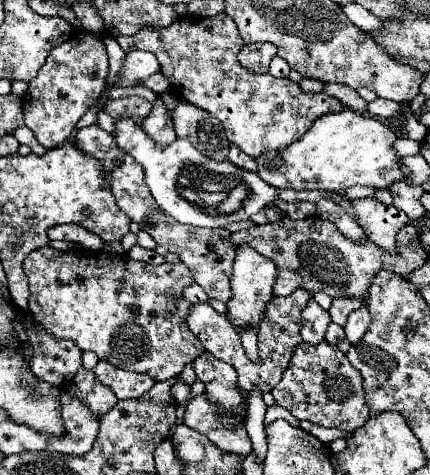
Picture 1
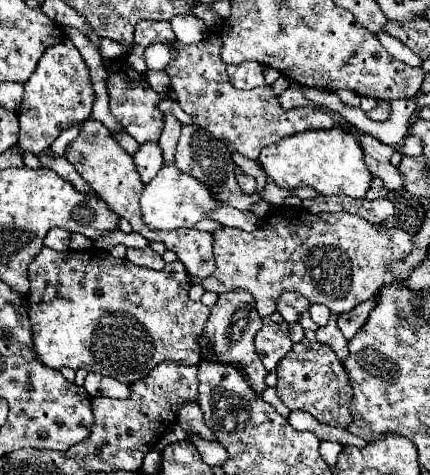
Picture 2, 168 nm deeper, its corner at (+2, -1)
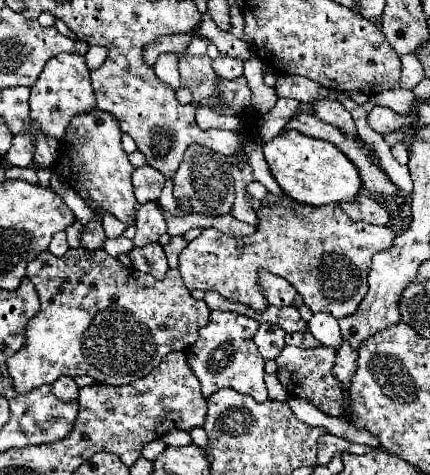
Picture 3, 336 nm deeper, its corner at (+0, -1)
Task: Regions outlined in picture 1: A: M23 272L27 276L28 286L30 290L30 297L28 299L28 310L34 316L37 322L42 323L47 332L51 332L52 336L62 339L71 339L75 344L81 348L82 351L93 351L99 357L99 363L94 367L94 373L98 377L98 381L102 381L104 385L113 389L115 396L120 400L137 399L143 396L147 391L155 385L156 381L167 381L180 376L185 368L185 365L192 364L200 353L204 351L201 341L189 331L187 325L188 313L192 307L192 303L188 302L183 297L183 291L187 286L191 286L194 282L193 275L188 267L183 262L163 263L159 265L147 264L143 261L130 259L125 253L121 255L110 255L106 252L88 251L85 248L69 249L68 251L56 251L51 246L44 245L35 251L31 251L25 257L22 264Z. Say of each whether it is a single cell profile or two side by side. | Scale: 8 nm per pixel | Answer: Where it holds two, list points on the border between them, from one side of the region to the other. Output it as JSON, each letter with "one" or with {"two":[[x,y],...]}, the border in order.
{"A":{"two":[[100,360],[103,359],[114,366],[136,372],[147,372],[156,380]]}}

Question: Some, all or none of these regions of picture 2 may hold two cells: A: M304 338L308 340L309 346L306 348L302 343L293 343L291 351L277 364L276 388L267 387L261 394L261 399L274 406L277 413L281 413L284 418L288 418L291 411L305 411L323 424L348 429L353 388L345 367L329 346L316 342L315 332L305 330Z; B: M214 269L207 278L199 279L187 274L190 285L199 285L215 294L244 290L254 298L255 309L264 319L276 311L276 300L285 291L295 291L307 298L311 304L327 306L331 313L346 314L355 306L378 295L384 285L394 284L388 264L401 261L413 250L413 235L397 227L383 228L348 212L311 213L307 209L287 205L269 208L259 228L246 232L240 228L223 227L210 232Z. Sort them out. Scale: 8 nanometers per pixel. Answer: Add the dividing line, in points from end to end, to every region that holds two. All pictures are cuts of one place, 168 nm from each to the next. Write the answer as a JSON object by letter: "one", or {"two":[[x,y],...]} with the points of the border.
{"A":{"two":[[276,388],[278,397],[292,410]]},"B":"one"}

